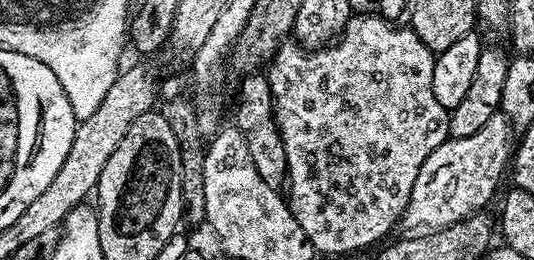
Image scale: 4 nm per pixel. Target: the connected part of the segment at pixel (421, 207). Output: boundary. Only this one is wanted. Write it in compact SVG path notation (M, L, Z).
M500 113L493 115L483 129L471 133L471 137L446 139L427 161L423 161L423 169L419 169L419 177L415 177L415 185L411 188L407 209L401 214L400 230L405 233L438 231L447 225L455 225L455 221L463 221L468 215L484 212L501 178L504 175L506 178L514 139L509 118Z

